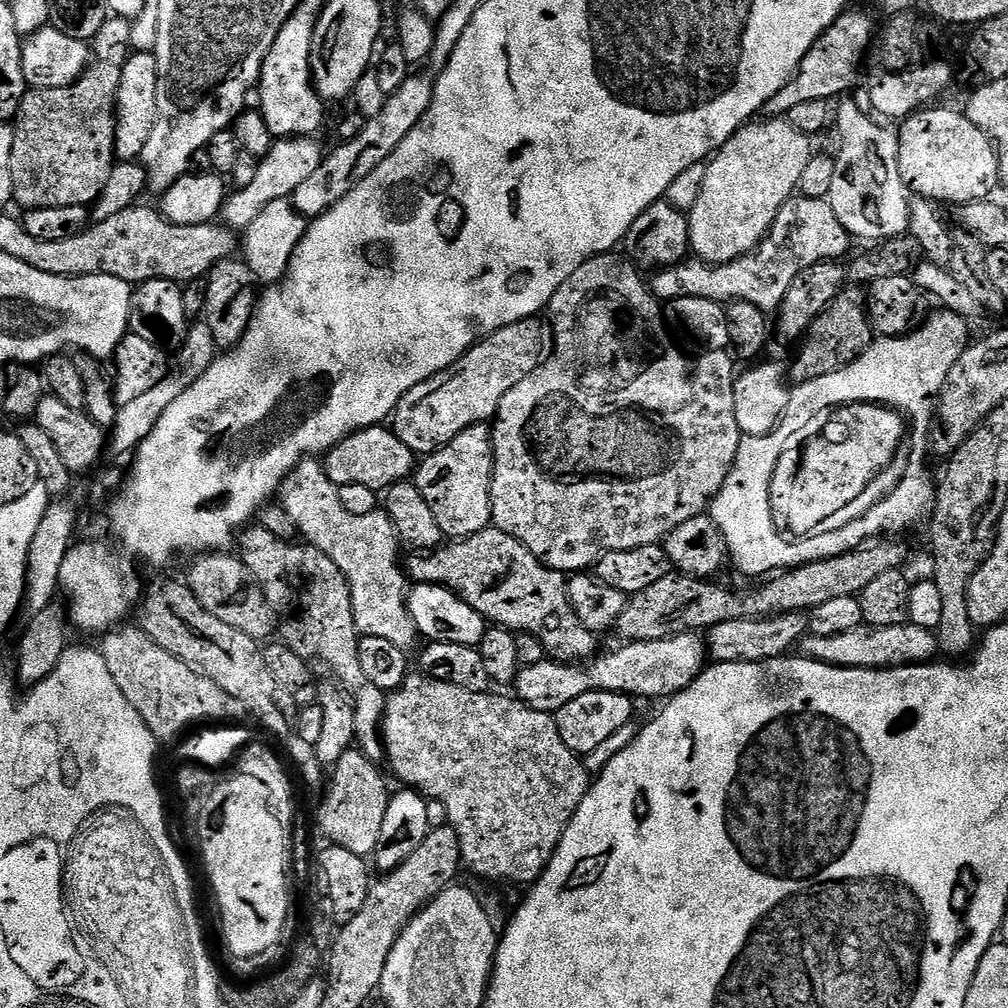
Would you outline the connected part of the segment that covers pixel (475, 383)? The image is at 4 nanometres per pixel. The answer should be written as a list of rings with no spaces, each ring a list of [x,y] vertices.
[[[533,318],[502,326],[502,330],[476,341],[466,355],[454,361],[444,372],[439,372],[437,376],[431,376],[426,382],[414,386],[414,390],[410,390],[400,399],[391,414],[390,427],[393,434],[402,438],[402,442],[406,442],[412,452],[427,454],[436,452],[454,438],[458,438],[462,430],[491,421],[502,398],[506,398],[506,394],[510,394],[510,390],[514,390],[514,386],[518,386],[518,382],[522,382],[522,378],[526,378],[526,374],[533,372],[540,364],[546,351],[546,328],[538,321],[539,319]]]

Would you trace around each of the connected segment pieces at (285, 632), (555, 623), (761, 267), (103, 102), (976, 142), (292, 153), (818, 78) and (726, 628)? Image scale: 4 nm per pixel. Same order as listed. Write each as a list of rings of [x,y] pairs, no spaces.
[[[248,526],[239,533],[238,536],[238,555],[245,566],[251,570],[256,576],[257,580],[264,585],[264,593],[270,602],[270,606],[276,612],[278,621],[278,636],[283,643],[288,645],[290,650],[294,650],[294,654],[298,654],[303,660],[315,662],[317,660],[320,664],[325,664],[330,671],[333,672],[335,683],[350,697],[352,701],[352,709],[356,711],[354,714],[354,730],[356,731],[355,743],[358,745],[359,751],[364,753],[367,760],[373,762],[380,762],[385,759],[386,753],[384,751],[384,741],[382,739],[382,721],[384,718],[384,706],[386,703],[386,693],[384,693],[378,686],[374,686],[374,682],[370,682],[370,678],[366,678],[366,674],[362,674],[362,664],[358,662],[358,646],[360,641],[356,631],[356,623],[354,622],[354,610],[352,609],[352,599],[350,598],[350,586],[346,582],[346,578],[342,574],[342,570],[338,570],[338,566],[334,566],[334,562],[322,550],[318,550],[313,544],[307,542],[293,542],[291,540],[279,540],[274,538],[274,534],[270,534],[270,530],[261,528],[259,526]]]
[[[489,526],[478,534],[461,537],[423,554],[412,554],[409,557],[408,564],[406,560],[406,576],[413,585],[437,584],[440,588],[449,588],[457,596],[464,597],[467,604],[474,606],[474,610],[478,610],[478,614],[482,614],[489,625],[538,638],[551,659],[583,662],[597,655],[597,633],[586,630],[586,626],[582,626],[578,614],[574,614],[572,609],[568,597],[569,577],[563,572],[546,567],[542,561],[534,558],[534,554],[526,546],[505,531]]]
[[[793,195],[778,210],[770,230],[763,240],[744,256],[725,264],[708,264],[699,258],[685,258],[670,268],[661,268],[650,280],[653,296],[661,302],[671,302],[679,296],[706,298],[722,305],[731,301],[750,303],[765,314],[777,311],[794,278],[815,264],[840,262],[848,247],[854,244],[827,199]]]
[[[108,18],[90,44],[91,60],[83,75],[61,88],[34,88],[25,91],[14,117],[14,150],[10,154],[12,191],[36,192],[35,203],[43,206],[92,206],[106,186],[114,167],[116,143],[116,91],[122,68],[128,61],[132,28],[127,19]]]
[[[940,106],[925,107],[899,125],[898,170],[901,171],[902,182],[909,193],[942,204],[944,202],[959,206],[975,200],[989,199],[993,195],[991,192],[1001,187],[1000,155],[996,152],[996,145],[987,134],[978,130],[978,126],[974,126],[974,122],[970,122],[963,111],[936,107]]]
[[[280,138],[273,143],[272,148],[257,163],[257,173],[251,183],[245,188],[236,188],[235,191],[225,199],[222,209],[222,220],[227,227],[233,230],[243,230],[270,206],[270,202],[287,200],[318,170],[318,166],[326,155],[325,149],[316,145],[317,141],[312,138]]]
[[[852,6],[841,12],[840,17],[814,42],[806,58],[802,58],[786,86],[782,86],[782,90],[778,90],[778,94],[774,94],[774,98],[764,104],[763,115],[768,118],[784,118],[790,110],[794,110],[794,106],[819,100],[832,102],[851,93],[851,88],[856,84],[860,59],[869,55],[872,41],[878,32],[878,24],[872,21],[872,16],[871,11],[860,6]]]
[[[783,612],[777,616],[747,616],[718,622],[706,632],[706,652],[715,663],[762,662],[787,656],[808,632],[808,616],[803,612]]]

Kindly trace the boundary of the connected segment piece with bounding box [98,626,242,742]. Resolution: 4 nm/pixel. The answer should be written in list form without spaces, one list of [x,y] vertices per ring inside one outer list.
[[[117,626],[103,633],[101,644],[98,644],[98,650],[102,654],[102,658],[106,660],[106,670],[110,670],[110,678],[114,678],[114,682],[118,682],[118,690],[122,690],[122,698],[126,698],[126,702],[130,706],[134,706],[134,710],[138,710],[138,714],[146,722],[146,726],[150,730],[150,734],[158,742],[164,740],[172,740],[179,732],[187,733],[191,724],[200,724],[203,720],[212,720],[208,722],[232,722],[236,715],[242,712],[239,702],[234,698],[230,698],[230,694],[226,694],[226,690],[222,690],[222,686],[218,686],[214,682],[210,682],[210,678],[206,678],[201,672],[191,668],[186,662],[182,662],[182,658],[178,658],[174,654],[170,654],[170,650],[162,650],[162,646],[158,646],[139,626],[132,628],[124,628],[128,626]]]

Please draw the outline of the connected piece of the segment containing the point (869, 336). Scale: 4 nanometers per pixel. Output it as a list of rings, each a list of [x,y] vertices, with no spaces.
[[[860,286],[845,287],[804,333],[798,344],[800,349],[792,360],[792,369],[787,369],[787,379],[793,385],[798,385],[802,382],[814,382],[814,378],[822,378],[826,374],[834,374],[834,370],[862,355],[873,339],[872,326],[868,323],[865,289]]]

